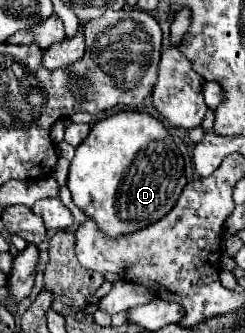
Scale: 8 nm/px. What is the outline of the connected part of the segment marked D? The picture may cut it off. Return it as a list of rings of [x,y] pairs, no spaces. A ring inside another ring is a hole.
[[[134,110],[118,112],[114,116],[108,116],[92,124],[90,134],[76,148],[76,156],[70,164],[70,174],[68,174],[68,190],[72,192],[74,204],[80,210],[84,210],[86,216],[92,218],[110,236],[136,232],[166,216],[174,208],[184,186],[186,186],[184,158],[178,146],[174,144],[172,136],[158,118]]]

